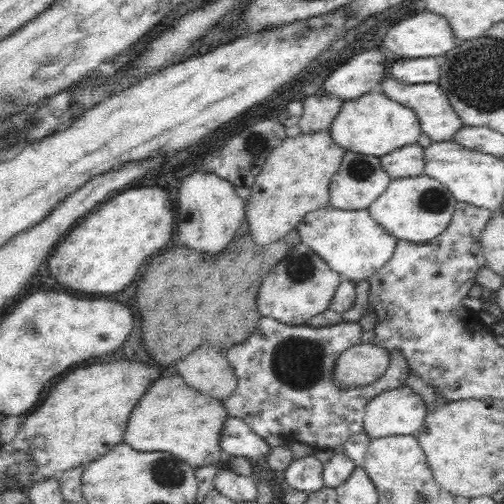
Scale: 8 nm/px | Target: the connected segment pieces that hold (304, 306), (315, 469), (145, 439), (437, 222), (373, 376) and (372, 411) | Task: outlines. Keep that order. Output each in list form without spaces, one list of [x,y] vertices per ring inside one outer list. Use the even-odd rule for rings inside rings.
[[[300,242],[293,246],[293,249],[264,277],[258,292],[257,309],[262,317],[274,318],[282,324],[304,325],[308,319],[329,308],[341,282],[342,276],[340,274],[330,270],[323,258],[320,258],[309,246]]]
[[[314,454],[293,460],[284,470],[284,480],[296,490],[316,492],[324,487],[323,464]]]
[[[180,376],[158,378],[130,413],[123,443],[142,452],[174,454],[194,468],[215,465],[220,469],[225,458],[220,436],[228,415],[223,400],[190,388]]]
[[[423,174],[416,177],[392,179],[390,185],[370,206],[372,219],[397,240],[425,243],[439,234],[452,222],[458,202],[439,181]]]
[[[358,343],[343,350],[336,359],[331,379],[342,388],[358,388],[372,384],[389,368],[387,350],[372,343]]]
[[[404,384],[384,390],[368,402],[363,432],[371,440],[393,435],[416,435],[428,412],[422,397]]]

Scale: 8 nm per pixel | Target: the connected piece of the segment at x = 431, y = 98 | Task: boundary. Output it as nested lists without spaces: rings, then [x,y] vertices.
[[[388,74],[380,82],[378,88],[380,92],[384,93],[388,98],[410,107],[418,117],[421,132],[426,134],[434,142],[443,142],[453,140],[454,134],[457,134],[459,128],[464,127],[461,123],[457,112],[449,103],[448,97],[443,90],[440,90],[438,84],[434,82],[406,84],[394,79],[392,75]]]

